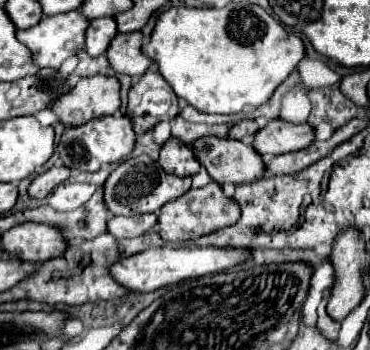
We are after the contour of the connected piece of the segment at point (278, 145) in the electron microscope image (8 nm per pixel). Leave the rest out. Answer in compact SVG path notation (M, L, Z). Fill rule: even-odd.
M277 118L277 120L271 120L255 134L253 148L263 158L271 158L271 156L303 150L313 140L315 140L315 134L309 124L289 124Z

